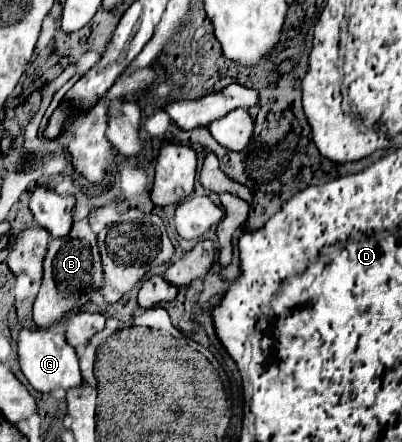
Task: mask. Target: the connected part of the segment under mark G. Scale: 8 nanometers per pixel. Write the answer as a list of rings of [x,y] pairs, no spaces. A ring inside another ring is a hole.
[[[22,329],[20,339],[18,339],[18,357],[22,365],[22,373],[30,381],[30,385],[36,391],[50,393],[54,389],[72,389],[76,385],[82,385],[82,373],[80,373],[80,363],[78,363],[78,351],[64,341],[64,333],[60,329]]]

